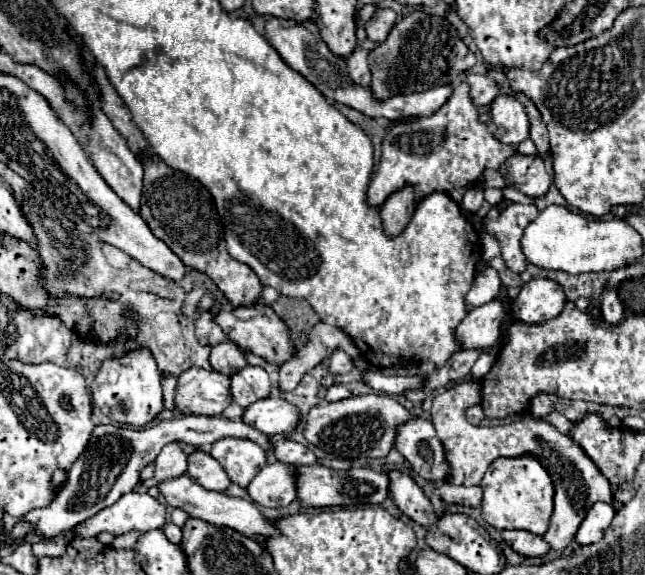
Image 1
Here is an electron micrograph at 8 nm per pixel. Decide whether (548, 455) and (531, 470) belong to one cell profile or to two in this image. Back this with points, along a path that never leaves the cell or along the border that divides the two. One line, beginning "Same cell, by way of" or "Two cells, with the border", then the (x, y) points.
Two cells, with the border (480, 485), (490, 464), (498, 458), (533, 456), (538, 462), (541, 462), (554, 485), (553, 514), (551, 515), (548, 531), (543, 536)

